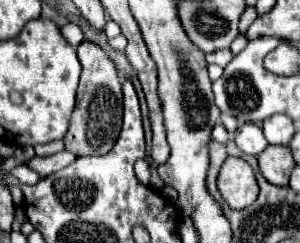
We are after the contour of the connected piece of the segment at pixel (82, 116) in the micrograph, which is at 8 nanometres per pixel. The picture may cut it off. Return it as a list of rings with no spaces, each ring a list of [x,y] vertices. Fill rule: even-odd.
[[[81,42],[77,46],[77,56],[83,66],[83,72],[77,88],[77,104],[71,116],[71,124],[63,138],[65,150],[73,152],[75,156],[107,154],[121,132],[121,80],[117,76],[115,64],[97,44]]]

